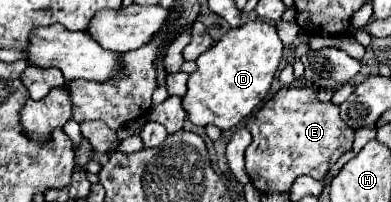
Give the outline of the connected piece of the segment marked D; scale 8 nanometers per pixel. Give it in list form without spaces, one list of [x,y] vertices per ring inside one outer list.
[[[250,20],[228,30],[210,50],[198,56],[198,70],[188,78],[188,92],[182,98],[182,106],[192,124],[214,124],[220,130],[230,130],[242,118],[250,116],[268,94],[282,54],[284,46],[276,34],[276,28],[264,20]]]

